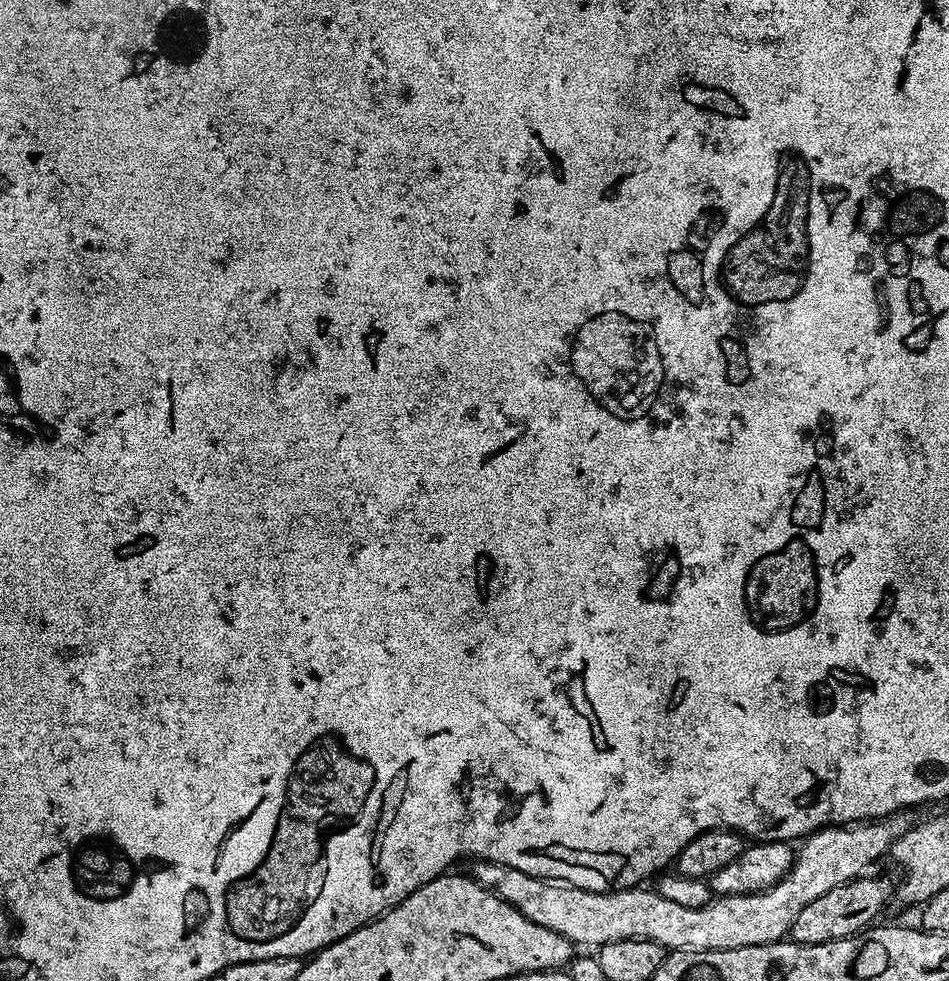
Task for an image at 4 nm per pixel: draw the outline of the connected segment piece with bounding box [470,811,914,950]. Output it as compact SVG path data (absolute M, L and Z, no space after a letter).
M907 811L895 812L892 816L884 816L881 820L869 820L847 826L833 826L813 832L799 845L796 861L792 869L772 888L764 892L756 892L752 896L721 896L713 899L704 908L678 906L678 902L670 902L670 898L662 898L654 890L647 892L647 887L637 886L621 892L591 892L575 888L572 884L543 880L537 876L526 874L522 870L514 870L514 866L495 864L492 860L476 860L470 869L472 879L486 890L493 892L498 898L510 902L530 922L538 922L538 926L546 926L572 941L573 945L593 944L599 946L623 940L649 940L658 942L665 950L714 950L715 948L737 948L738 946L754 946L769 944L775 940L785 939L792 931L792 923L808 902L814 898L822 898L826 890L834 890L834 886L855 880L869 871L868 868L880 855L887 853L898 837L906 834L914 820Z

